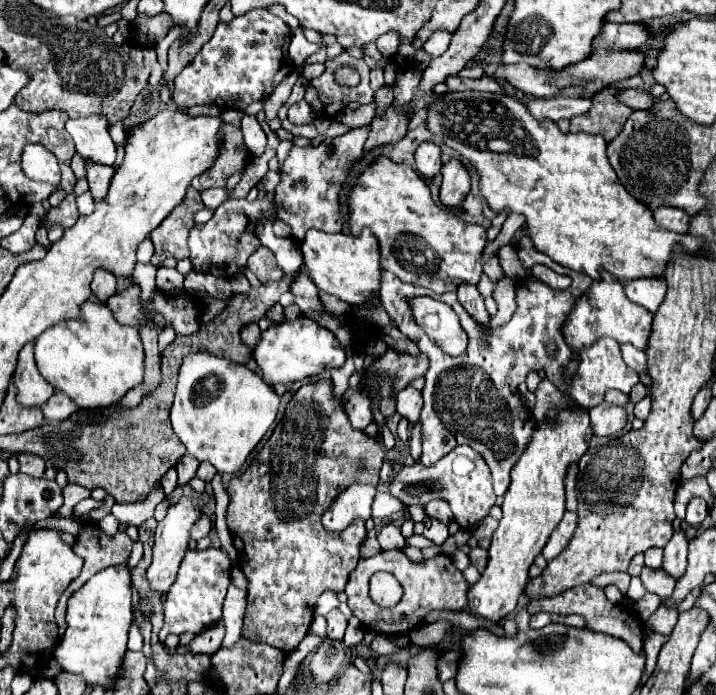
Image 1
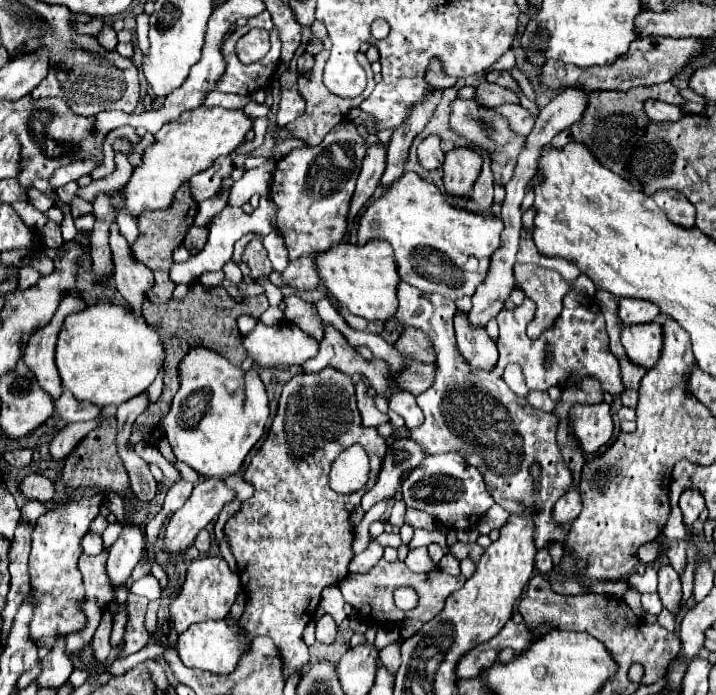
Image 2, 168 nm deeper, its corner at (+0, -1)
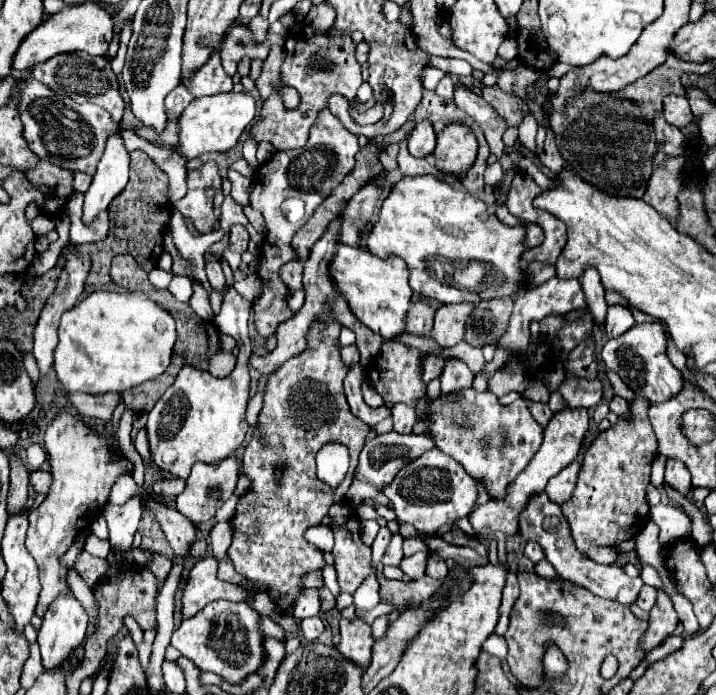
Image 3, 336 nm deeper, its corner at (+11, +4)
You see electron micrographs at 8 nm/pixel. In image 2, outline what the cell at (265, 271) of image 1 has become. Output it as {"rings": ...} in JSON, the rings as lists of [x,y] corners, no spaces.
{"rings":[[[252,239],[242,255],[242,261],[248,265],[250,269],[250,277],[254,281],[258,281],[260,277],[268,277],[272,273],[272,263],[268,259],[268,251],[264,249],[260,239]]]}

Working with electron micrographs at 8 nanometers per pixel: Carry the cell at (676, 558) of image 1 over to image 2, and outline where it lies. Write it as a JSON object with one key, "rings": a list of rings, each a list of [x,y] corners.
{"rings":[[[662,565],[658,569],[658,595],[670,613],[678,611],[682,597],[682,581],[680,575],[672,569],[672,565]]]}

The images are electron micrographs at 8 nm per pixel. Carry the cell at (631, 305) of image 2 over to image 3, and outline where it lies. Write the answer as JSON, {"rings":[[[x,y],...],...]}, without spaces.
{"rings":[[[609,306],[607,318],[605,318],[605,334],[609,338],[617,338],[623,332],[627,332],[631,326],[635,326],[635,318],[625,306]]]}

